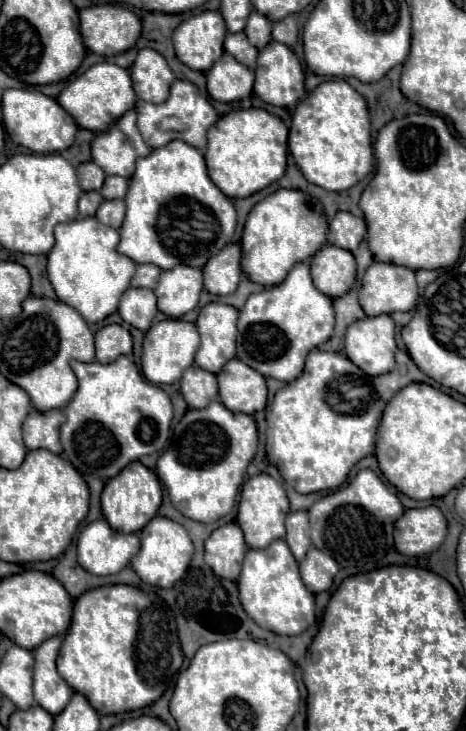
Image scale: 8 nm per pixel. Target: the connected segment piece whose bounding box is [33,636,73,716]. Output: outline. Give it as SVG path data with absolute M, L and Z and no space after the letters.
M49 638L39 648L33 650L35 654L35 700L39 706L43 706L49 714L59 714L63 706L67 706L73 690L63 682L63 678L57 674L55 660L61 648L61 638Z

